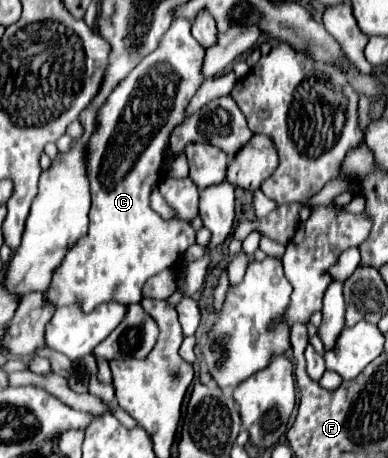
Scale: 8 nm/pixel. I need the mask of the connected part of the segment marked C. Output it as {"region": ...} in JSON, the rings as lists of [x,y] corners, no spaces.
{"region":[[[178,18],[172,22],[170,30],[164,34],[160,46],[148,54],[108,96],[100,112],[96,114],[96,132],[86,144],[86,176],[90,182],[92,208],[90,226],[86,236],[82,236],[66,254],[64,262],[52,276],[44,298],[54,308],[78,304],[82,312],[92,312],[98,304],[116,300],[122,304],[136,304],[142,300],[142,286],[150,276],[174,266],[178,256],[182,258],[186,248],[196,242],[194,228],[184,220],[162,220],[150,208],[150,194],[154,186],[164,178],[162,160],[166,156],[166,146],[172,128],[186,118],[186,106],[204,82],[200,72],[204,64],[204,48],[190,34],[190,22]]]}

